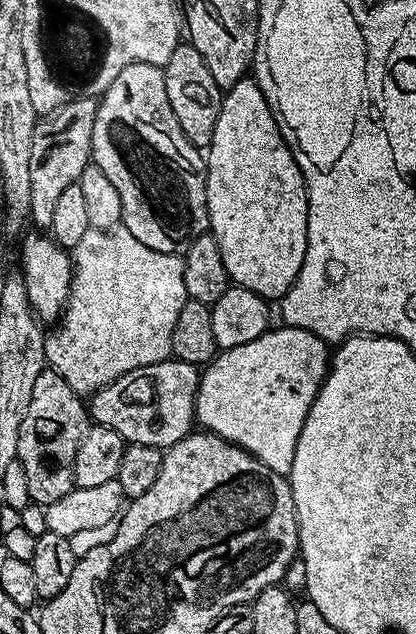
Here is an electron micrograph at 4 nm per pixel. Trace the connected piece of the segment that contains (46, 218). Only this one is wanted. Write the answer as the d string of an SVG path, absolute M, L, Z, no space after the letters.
M80 98L74 102L66 102L53 112L44 113L35 126L35 142L31 145L31 210L29 211L32 223L38 224L38 229L48 230L51 226L51 217L55 211L55 201L63 195L67 186L80 181L83 170L91 162L93 154L93 131L97 117L98 101L93 98Z

